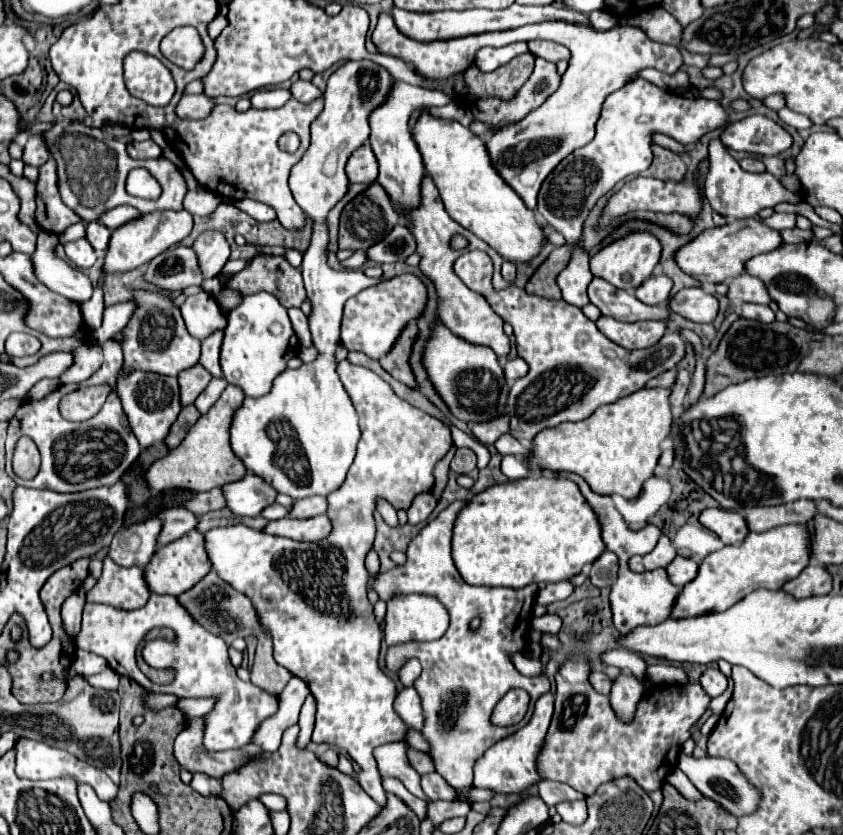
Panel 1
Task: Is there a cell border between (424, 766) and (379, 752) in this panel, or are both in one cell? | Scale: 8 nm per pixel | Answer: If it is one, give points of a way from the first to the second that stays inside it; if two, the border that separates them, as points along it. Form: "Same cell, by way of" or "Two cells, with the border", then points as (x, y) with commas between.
Two cells, with the border (410, 747), (408, 749), (409, 762), (421, 776)

